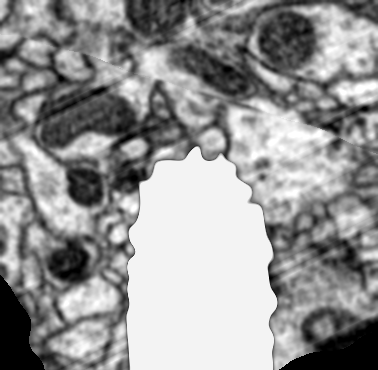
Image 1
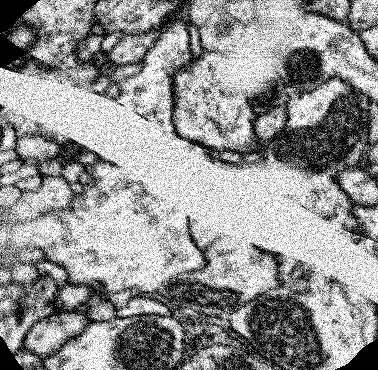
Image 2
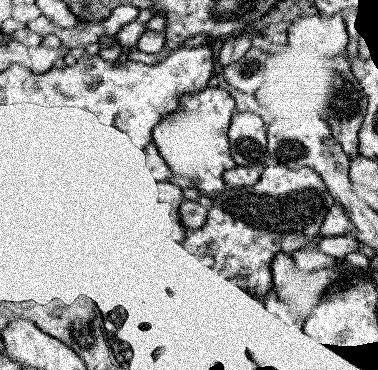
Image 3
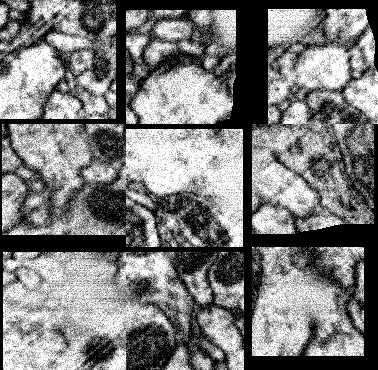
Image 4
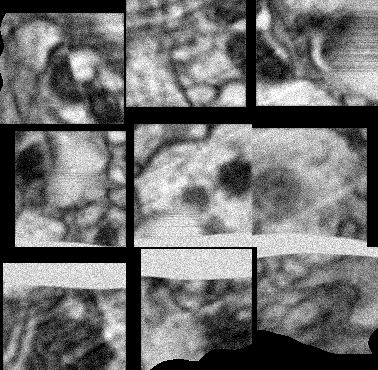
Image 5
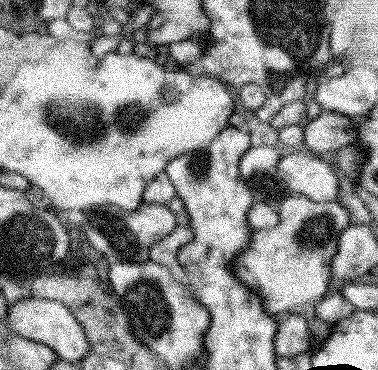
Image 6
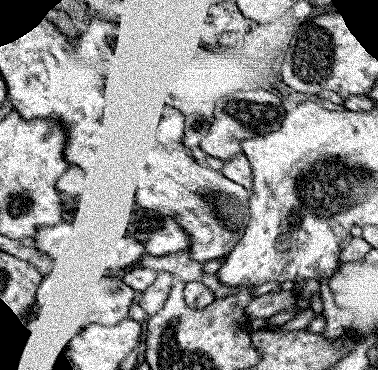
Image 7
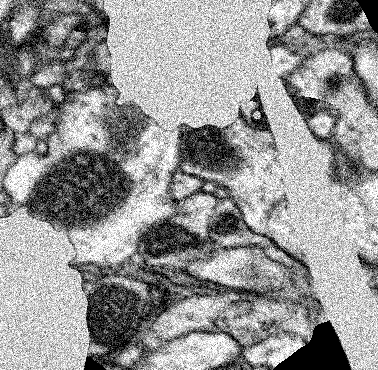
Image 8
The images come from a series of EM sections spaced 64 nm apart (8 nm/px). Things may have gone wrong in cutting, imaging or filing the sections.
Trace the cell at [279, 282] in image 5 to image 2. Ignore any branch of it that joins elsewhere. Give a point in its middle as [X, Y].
[31, 183]

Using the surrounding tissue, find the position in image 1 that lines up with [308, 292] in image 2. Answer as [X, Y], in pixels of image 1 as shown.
[121, 30]

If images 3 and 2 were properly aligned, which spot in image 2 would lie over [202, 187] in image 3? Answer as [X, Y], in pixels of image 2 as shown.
[247, 153]

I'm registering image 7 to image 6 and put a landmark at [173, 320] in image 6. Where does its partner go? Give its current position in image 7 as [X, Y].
[100, 48]

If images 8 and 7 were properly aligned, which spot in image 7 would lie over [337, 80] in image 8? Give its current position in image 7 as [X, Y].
[13, 209]

